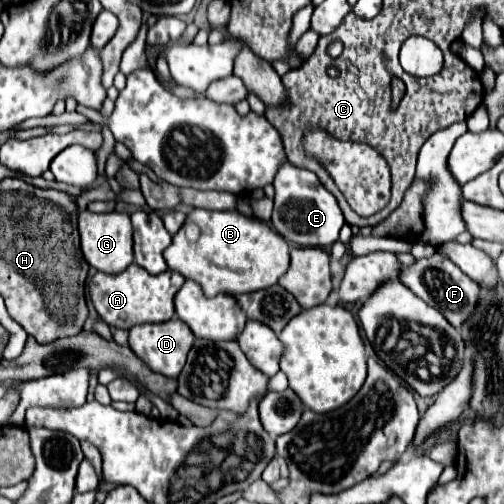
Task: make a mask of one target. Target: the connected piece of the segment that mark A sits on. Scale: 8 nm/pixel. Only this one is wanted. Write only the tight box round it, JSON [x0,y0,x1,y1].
[89,263,185,329]

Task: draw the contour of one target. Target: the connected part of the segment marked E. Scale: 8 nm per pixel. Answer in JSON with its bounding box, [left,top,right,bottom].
[271,163,345,249]

